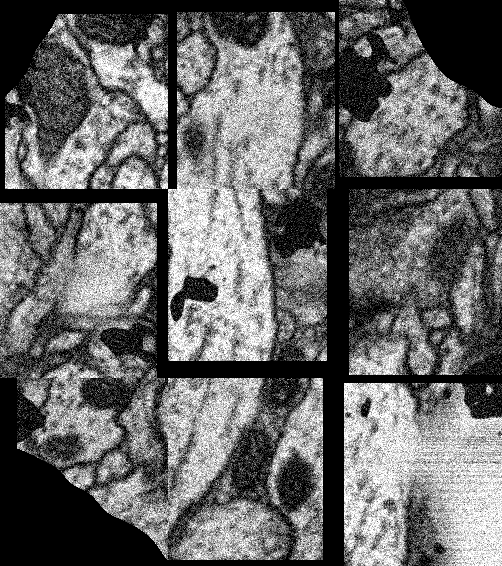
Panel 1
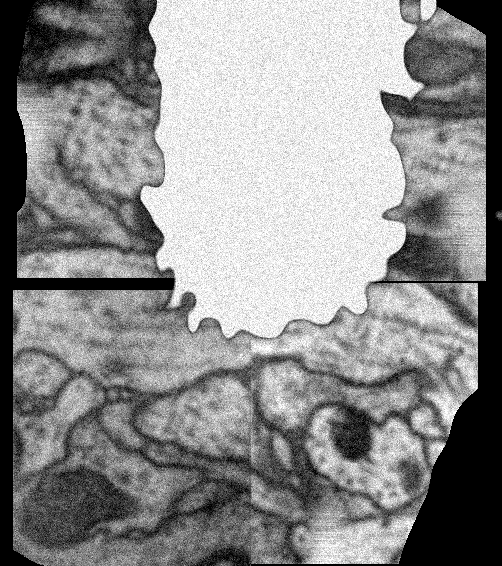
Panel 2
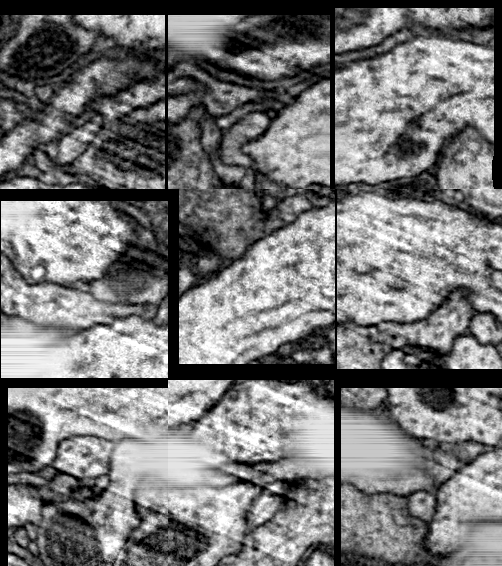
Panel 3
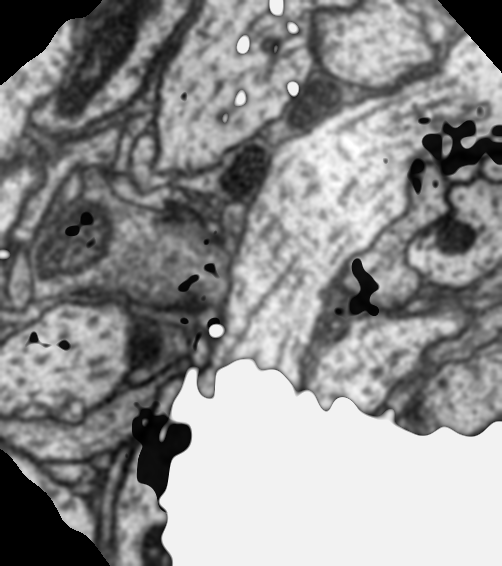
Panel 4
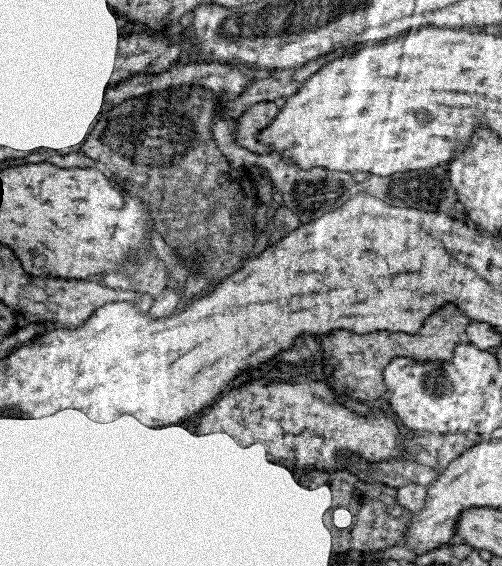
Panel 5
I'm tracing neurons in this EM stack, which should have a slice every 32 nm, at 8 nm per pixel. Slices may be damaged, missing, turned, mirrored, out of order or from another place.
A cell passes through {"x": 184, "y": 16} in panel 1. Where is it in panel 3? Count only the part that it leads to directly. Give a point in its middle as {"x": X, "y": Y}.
{"x": 63, "y": 484}

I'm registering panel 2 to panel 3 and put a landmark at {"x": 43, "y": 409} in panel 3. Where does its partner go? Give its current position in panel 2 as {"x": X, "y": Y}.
{"x": 20, "y": 314}

